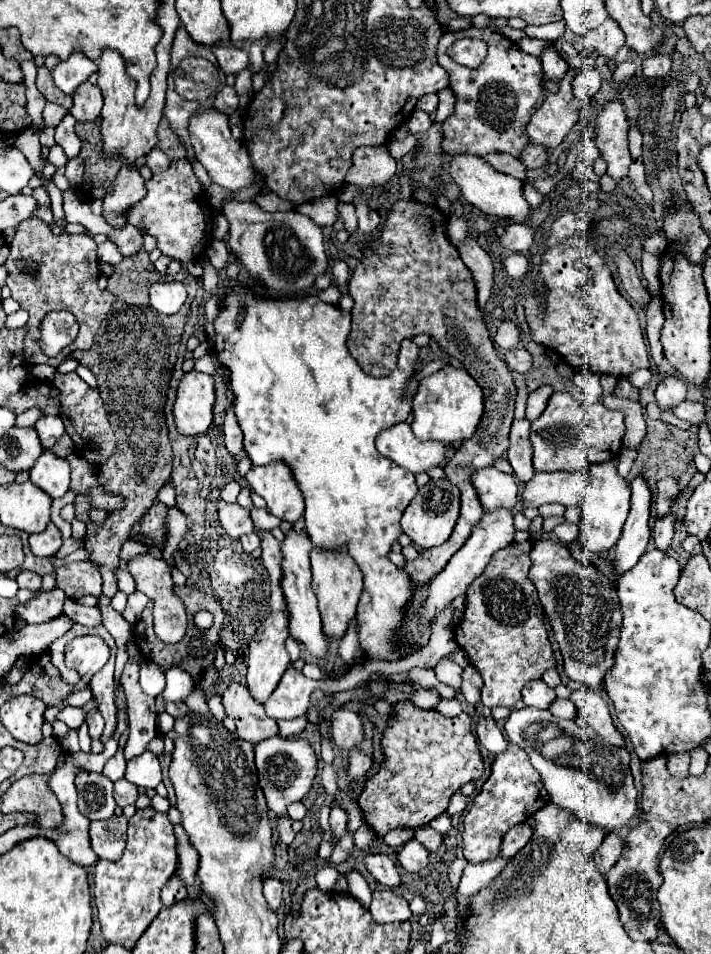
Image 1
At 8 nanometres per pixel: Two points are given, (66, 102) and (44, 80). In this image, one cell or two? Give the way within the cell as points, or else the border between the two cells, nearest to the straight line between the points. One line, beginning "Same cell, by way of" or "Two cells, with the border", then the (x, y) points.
Same cell, by way of (53, 94)

